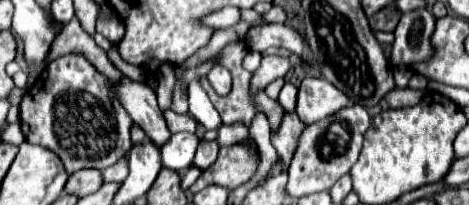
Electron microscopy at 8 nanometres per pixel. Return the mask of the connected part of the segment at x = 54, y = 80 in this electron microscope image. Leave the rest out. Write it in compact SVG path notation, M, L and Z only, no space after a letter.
M66 53L48 63L36 85L20 103L20 125L30 143L54 151L68 173L94 167L106 169L132 149L132 119L118 101L112 81L82 53Z

